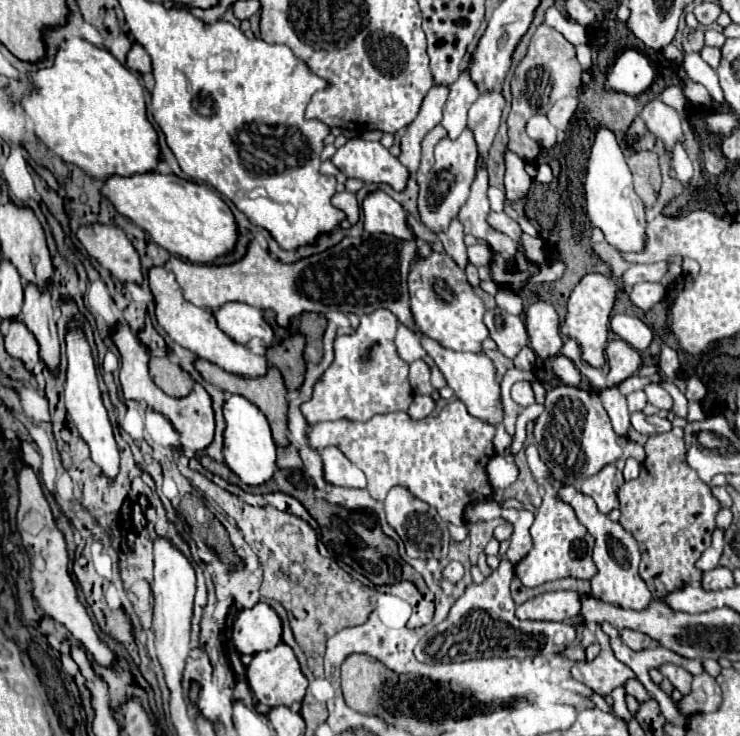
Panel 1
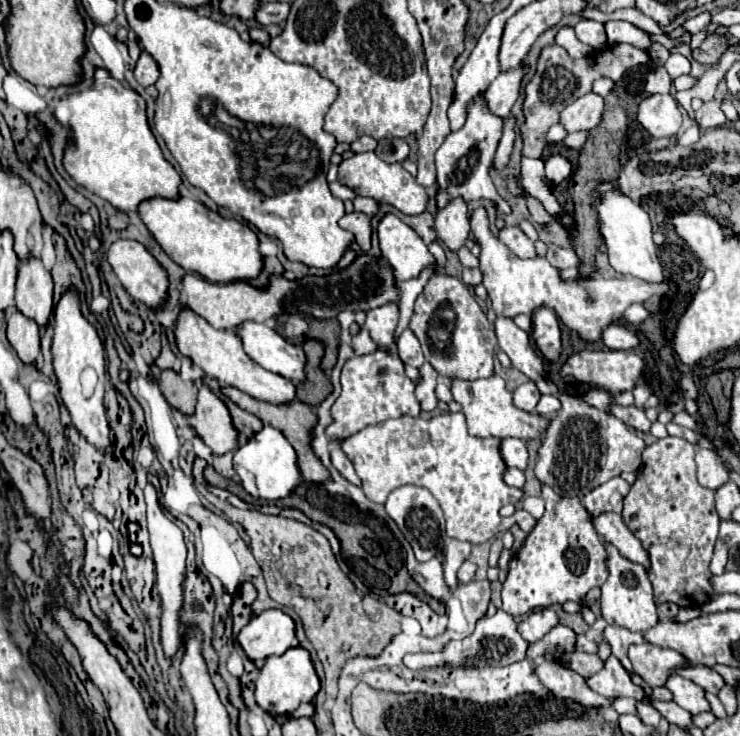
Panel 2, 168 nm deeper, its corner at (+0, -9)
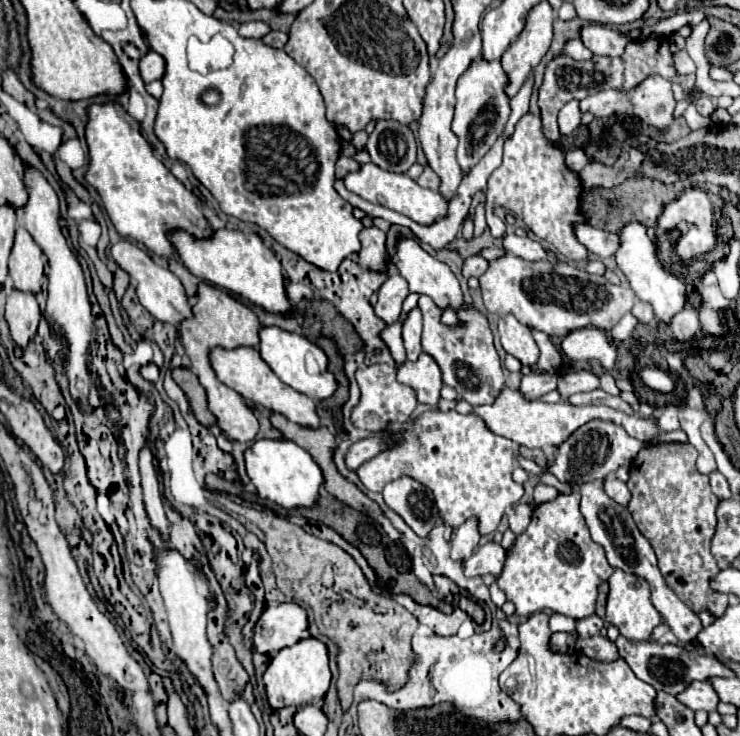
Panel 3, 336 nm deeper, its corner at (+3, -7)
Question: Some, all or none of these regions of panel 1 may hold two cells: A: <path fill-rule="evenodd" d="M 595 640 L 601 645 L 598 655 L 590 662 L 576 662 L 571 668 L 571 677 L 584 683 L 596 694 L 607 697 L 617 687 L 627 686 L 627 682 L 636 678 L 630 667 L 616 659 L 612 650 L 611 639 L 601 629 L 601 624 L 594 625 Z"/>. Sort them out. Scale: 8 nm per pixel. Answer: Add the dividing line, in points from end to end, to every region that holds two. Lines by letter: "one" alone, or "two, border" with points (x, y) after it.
A: one

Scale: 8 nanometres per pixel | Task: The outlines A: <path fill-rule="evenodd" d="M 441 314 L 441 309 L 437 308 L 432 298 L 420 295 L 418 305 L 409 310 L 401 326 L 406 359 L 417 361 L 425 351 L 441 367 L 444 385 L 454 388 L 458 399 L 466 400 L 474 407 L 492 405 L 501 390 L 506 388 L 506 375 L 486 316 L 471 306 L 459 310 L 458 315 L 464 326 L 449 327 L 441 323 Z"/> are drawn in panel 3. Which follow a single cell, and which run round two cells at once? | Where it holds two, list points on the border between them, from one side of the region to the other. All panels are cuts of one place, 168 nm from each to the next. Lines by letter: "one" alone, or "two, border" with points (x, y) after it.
A: two, border (418, 304), (422, 314), (422, 350)

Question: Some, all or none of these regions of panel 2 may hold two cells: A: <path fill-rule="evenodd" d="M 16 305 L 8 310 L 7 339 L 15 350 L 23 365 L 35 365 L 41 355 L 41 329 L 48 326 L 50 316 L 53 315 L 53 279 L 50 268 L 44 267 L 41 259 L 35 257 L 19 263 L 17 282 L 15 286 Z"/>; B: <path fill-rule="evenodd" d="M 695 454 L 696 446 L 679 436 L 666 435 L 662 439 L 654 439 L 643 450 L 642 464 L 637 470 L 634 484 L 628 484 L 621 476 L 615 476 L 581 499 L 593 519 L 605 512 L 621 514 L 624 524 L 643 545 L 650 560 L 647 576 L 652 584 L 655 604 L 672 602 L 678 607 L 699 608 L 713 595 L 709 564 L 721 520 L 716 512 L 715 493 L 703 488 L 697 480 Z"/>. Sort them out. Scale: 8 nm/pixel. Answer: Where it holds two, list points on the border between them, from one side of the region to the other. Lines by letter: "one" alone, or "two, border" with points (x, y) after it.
A: two, border (13, 309), (32, 319), (41, 328)
B: two, border (631, 484), (622, 499), (621, 513)

